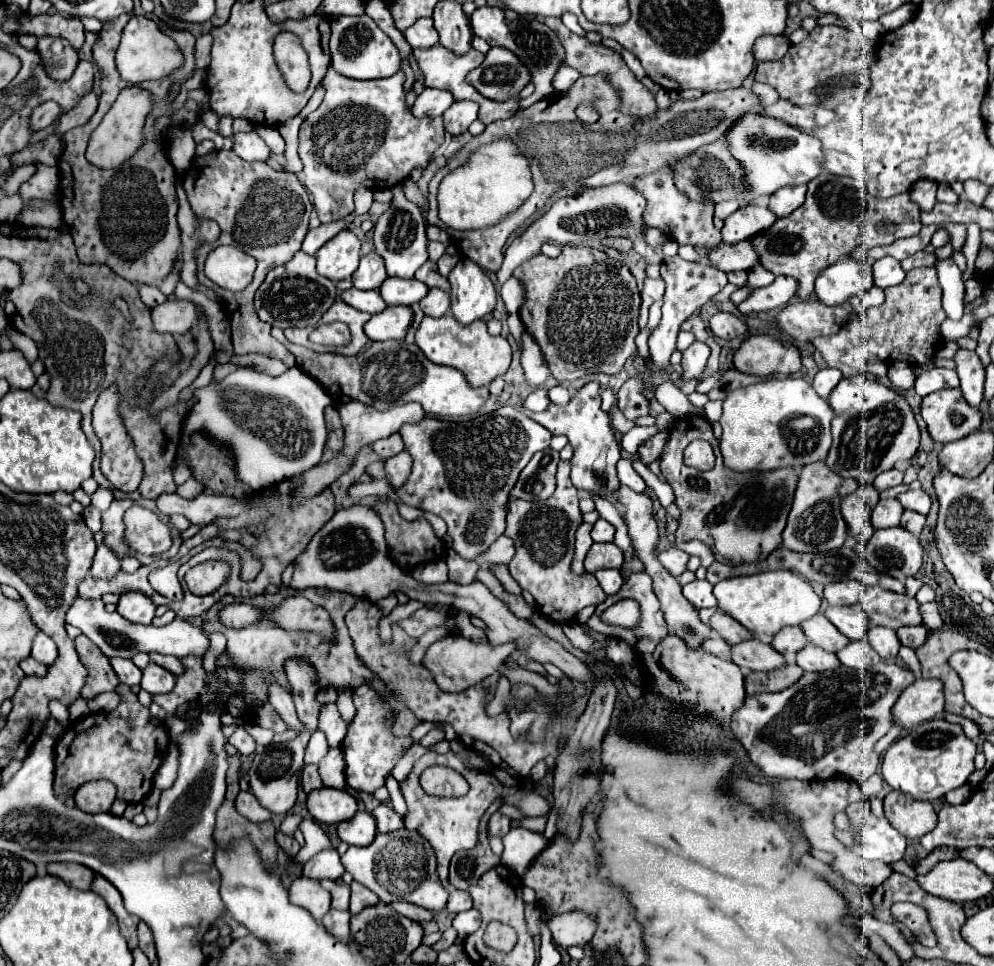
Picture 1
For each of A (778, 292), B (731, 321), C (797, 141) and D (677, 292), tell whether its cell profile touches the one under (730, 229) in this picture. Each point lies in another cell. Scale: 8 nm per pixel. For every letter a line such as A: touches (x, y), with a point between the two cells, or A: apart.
A: apart
B: apart
C: touches (739, 208)
D: apart

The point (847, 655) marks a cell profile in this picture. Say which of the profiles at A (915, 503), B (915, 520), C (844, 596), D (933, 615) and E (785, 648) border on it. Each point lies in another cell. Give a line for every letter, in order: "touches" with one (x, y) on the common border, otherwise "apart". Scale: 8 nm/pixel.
A: apart
B: apart
C: apart
D: apart
E: apart

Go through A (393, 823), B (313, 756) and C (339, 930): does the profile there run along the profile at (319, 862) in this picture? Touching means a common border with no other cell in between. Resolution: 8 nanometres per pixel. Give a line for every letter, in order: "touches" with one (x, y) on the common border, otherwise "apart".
A: apart
B: apart
C: apart

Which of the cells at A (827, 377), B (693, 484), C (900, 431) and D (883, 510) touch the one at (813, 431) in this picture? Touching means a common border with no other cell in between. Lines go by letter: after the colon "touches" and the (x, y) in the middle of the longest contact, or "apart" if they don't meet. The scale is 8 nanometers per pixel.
A: touches (819, 394)
B: touches (749, 470)
C: touches (829, 427)
D: apart

